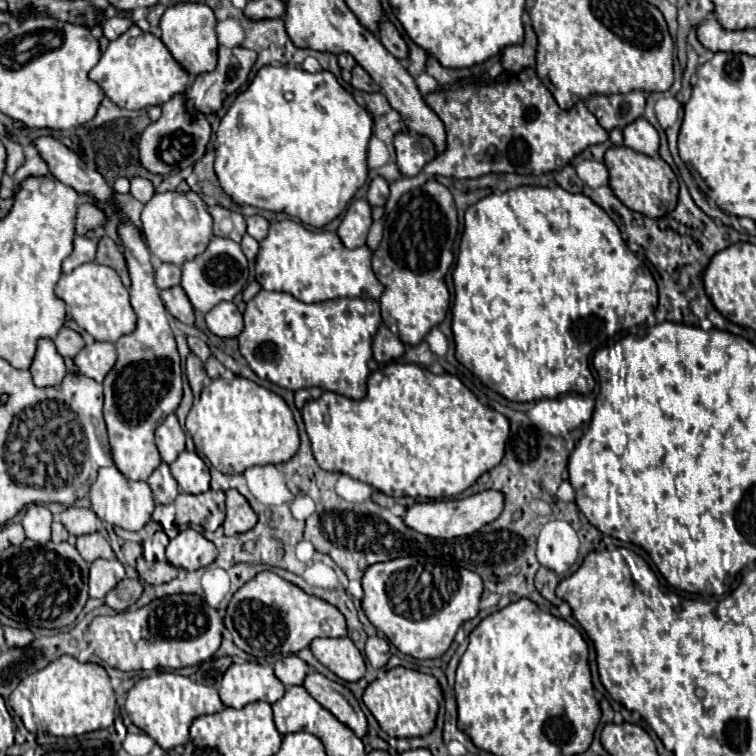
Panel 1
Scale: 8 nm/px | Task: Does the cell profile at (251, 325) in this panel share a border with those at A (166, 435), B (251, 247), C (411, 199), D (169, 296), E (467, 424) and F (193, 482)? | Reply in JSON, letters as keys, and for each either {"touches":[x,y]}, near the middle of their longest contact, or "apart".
{"A":"apart","B":"apart","C":{"touches":[380,312]},"D":"apart","E":{"touches":[348,396]},"F":"apart"}

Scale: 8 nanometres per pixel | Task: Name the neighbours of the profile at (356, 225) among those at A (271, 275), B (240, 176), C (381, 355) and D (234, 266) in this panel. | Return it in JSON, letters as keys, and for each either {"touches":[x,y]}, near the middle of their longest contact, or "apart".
{"A":{"touches":[343,243]},"B":{"touches":[347,207]},"C":"apart","D":"apart"}

